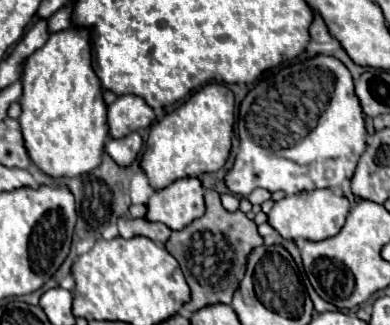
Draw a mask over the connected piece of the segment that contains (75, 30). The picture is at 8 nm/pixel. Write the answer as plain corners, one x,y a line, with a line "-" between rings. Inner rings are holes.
70,27
58,33
52,33
50,39
30,55
24,67
24,93
20,99
22,115
22,135
30,159
48,175
52,177
78,177
86,171
98,167
104,143
108,139
108,123
106,123
106,103
104,103
104,89
100,79
92,69
92,53
90,53
90,33
88,27

